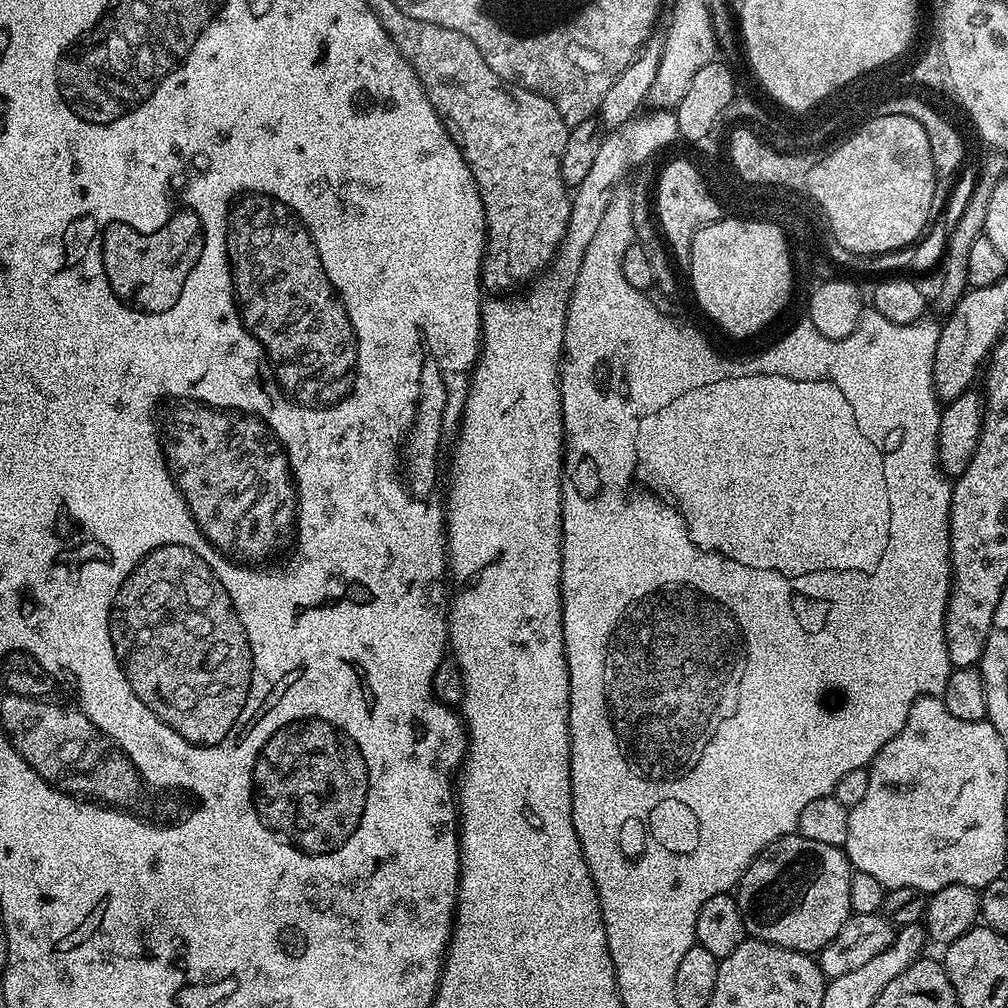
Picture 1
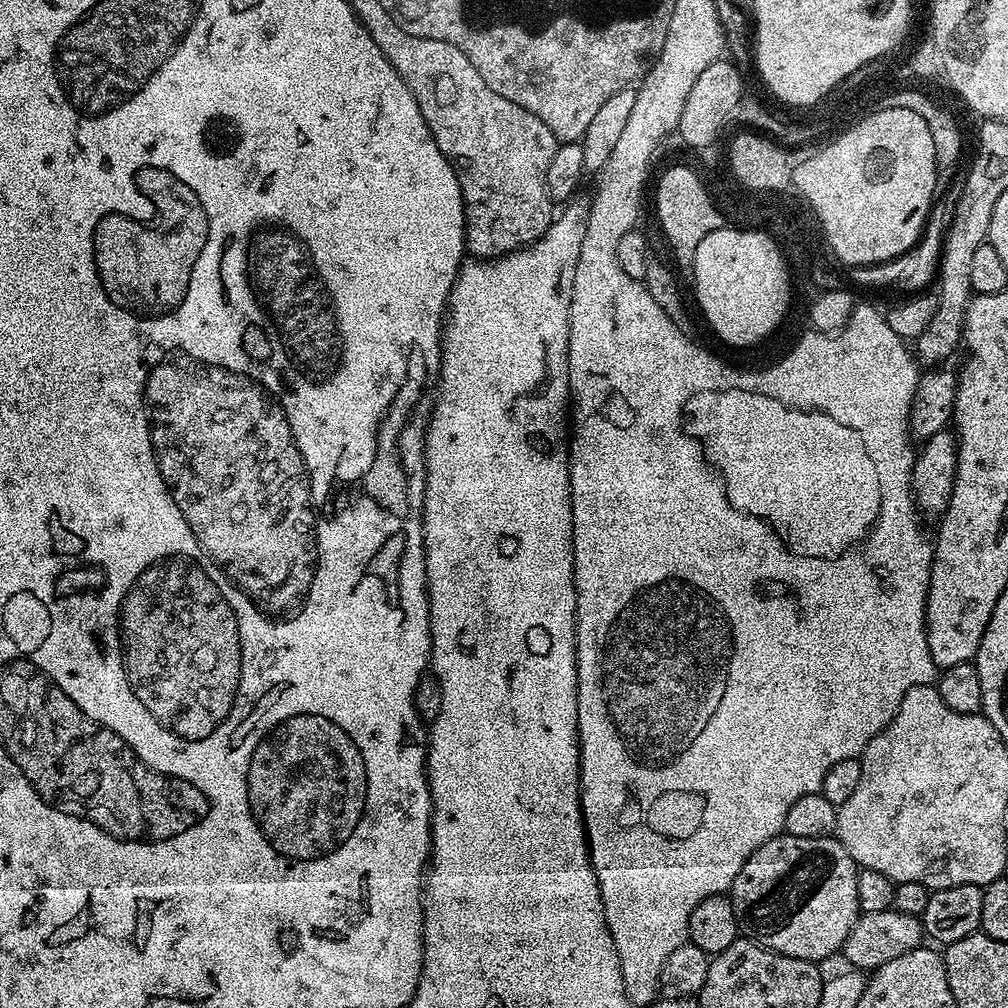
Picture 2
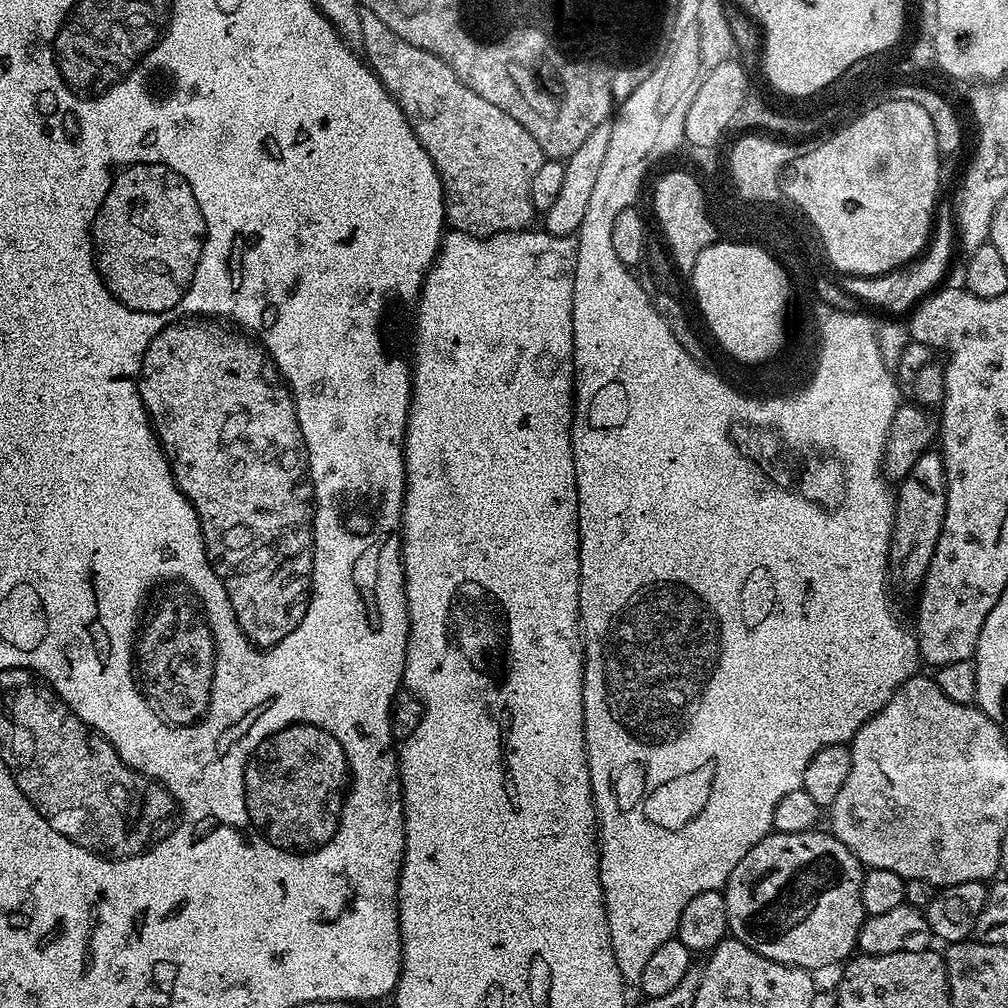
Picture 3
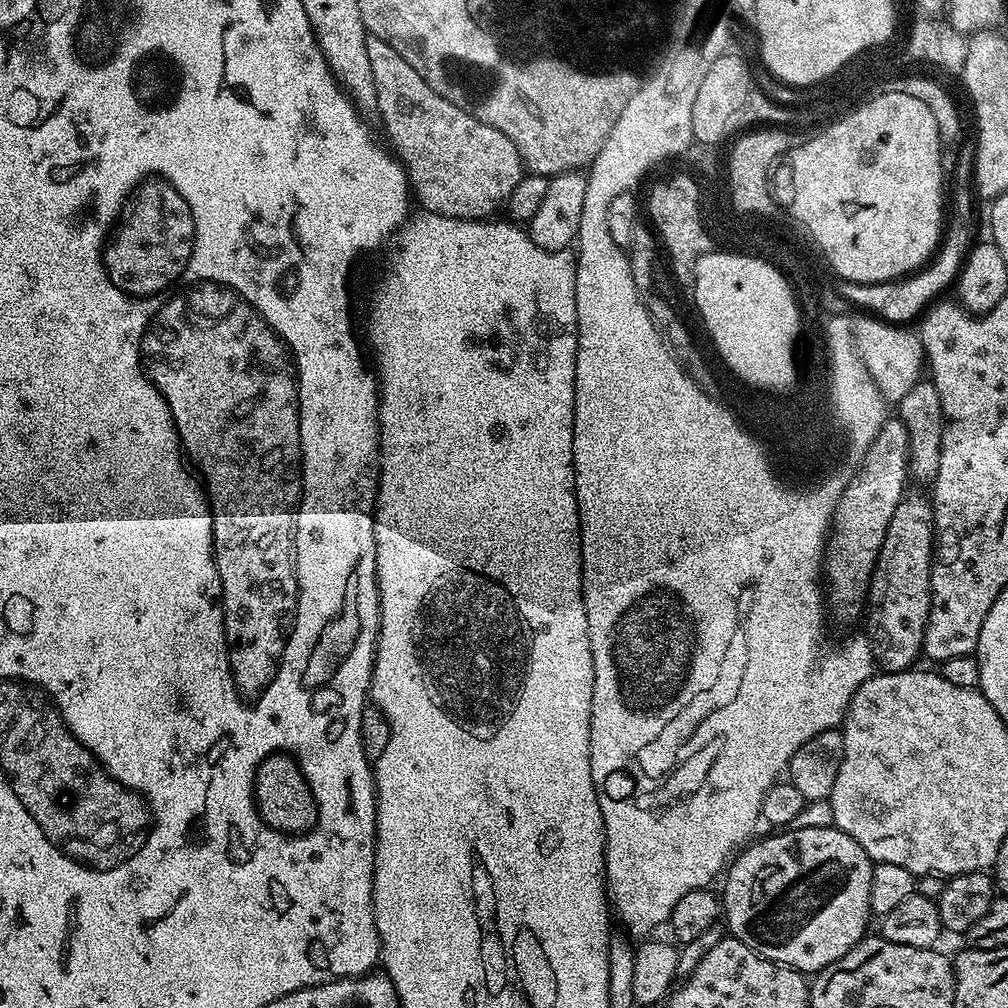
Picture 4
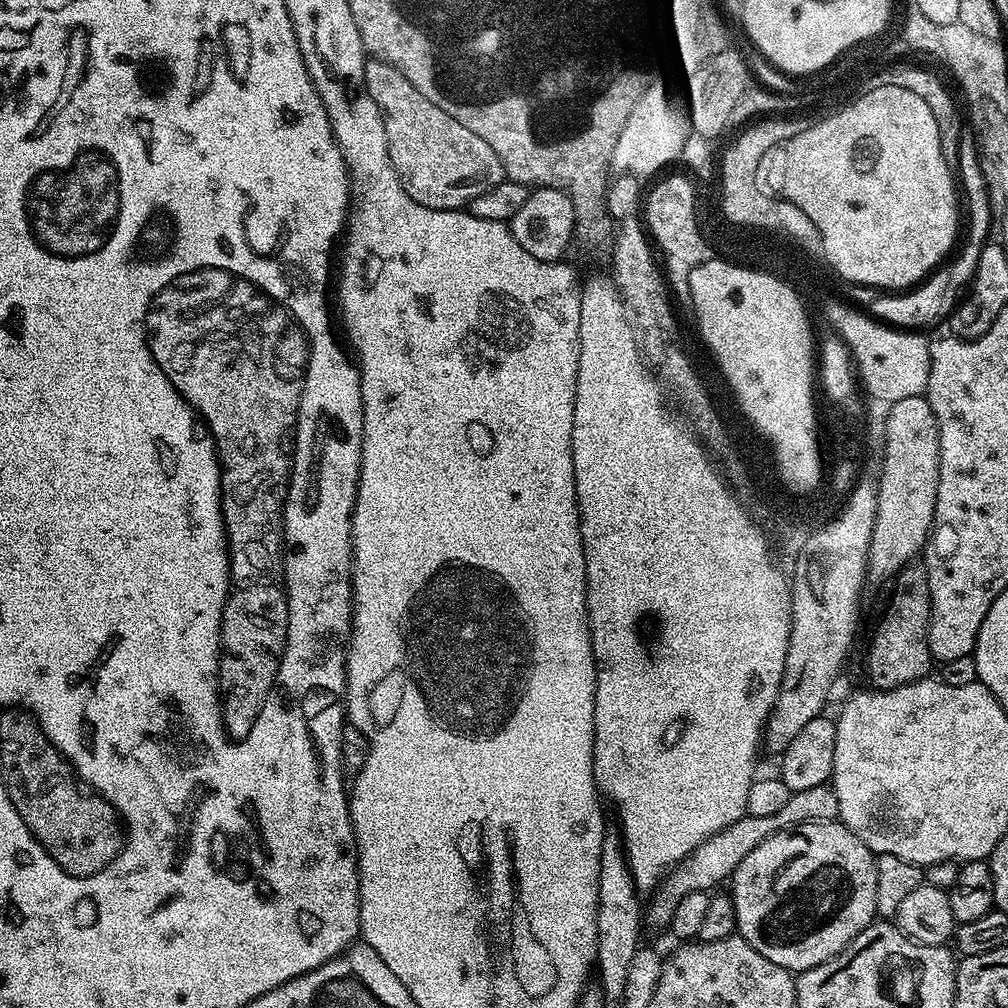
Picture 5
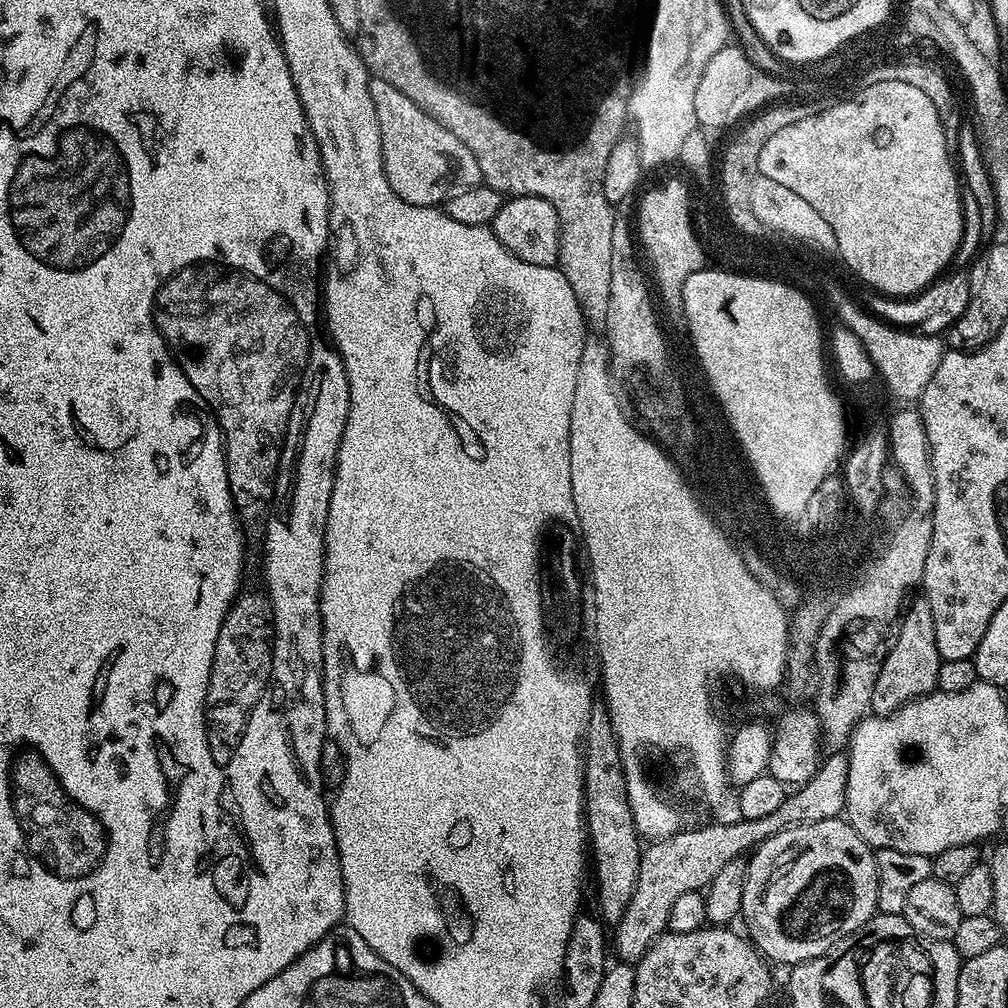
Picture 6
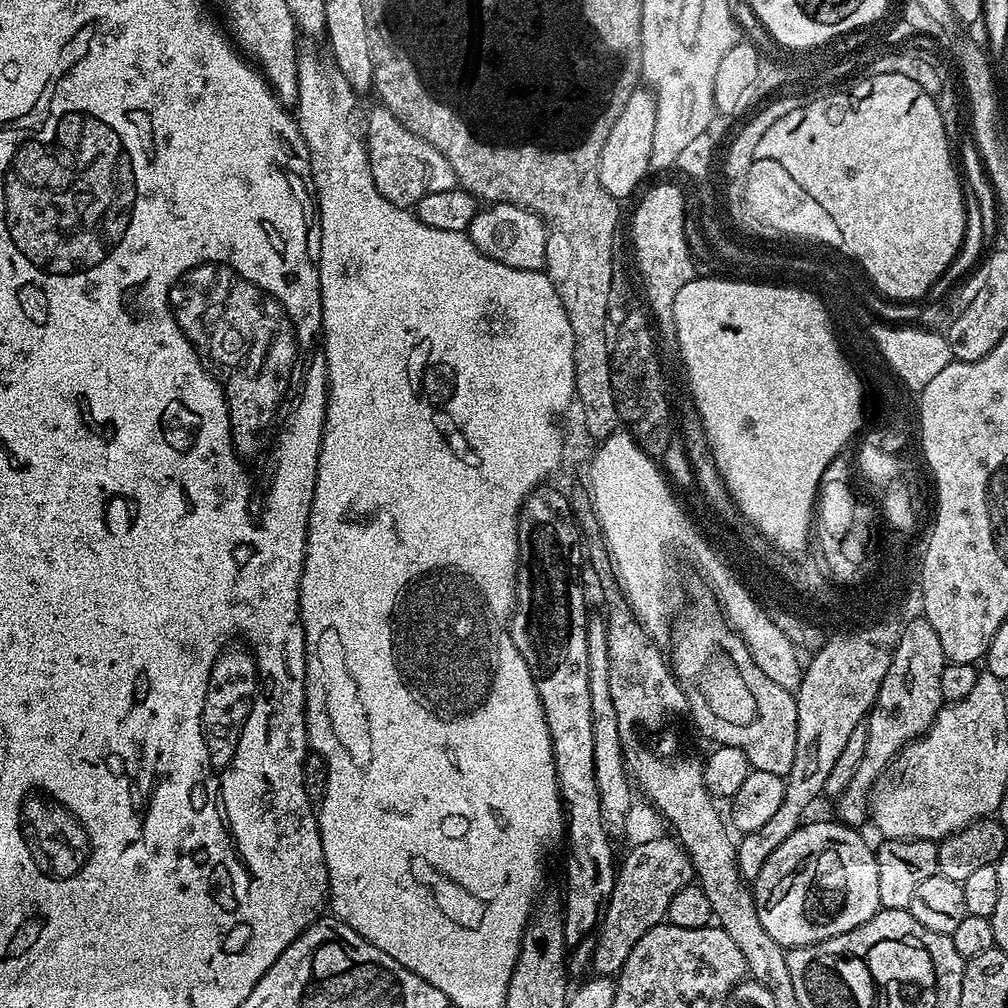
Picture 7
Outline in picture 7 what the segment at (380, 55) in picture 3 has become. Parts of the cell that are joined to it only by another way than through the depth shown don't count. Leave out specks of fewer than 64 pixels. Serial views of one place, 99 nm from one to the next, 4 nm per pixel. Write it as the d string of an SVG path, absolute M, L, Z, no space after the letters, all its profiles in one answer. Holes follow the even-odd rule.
M376 106L376 109L368 116L368 136L366 132L366 143L368 146L368 161L370 162L370 174L374 174L374 186L378 186L378 194L382 194L382 198L386 198L390 202L401 206L414 206L420 201L426 194L438 194L438 190L450 190L457 187L458 181L454 170L450 166L450 162L439 152L434 146L430 146L430 142L426 142L422 138L418 138L418 134L414 134L406 126L402 126L402 122L399 118L391 112L389 108L383 106Z

